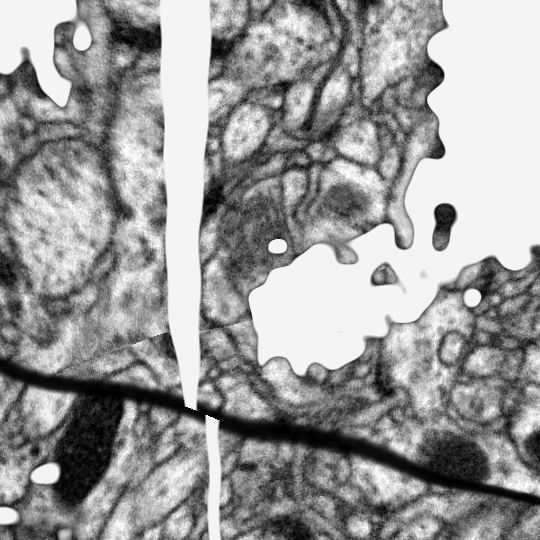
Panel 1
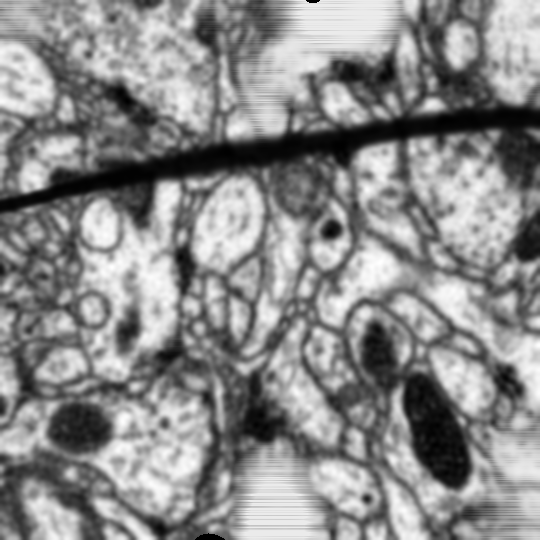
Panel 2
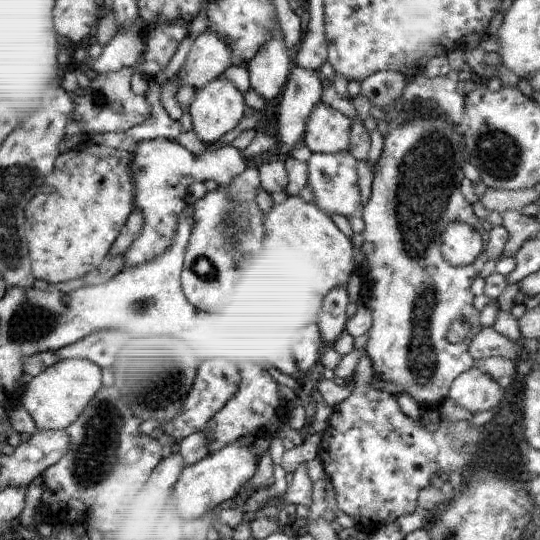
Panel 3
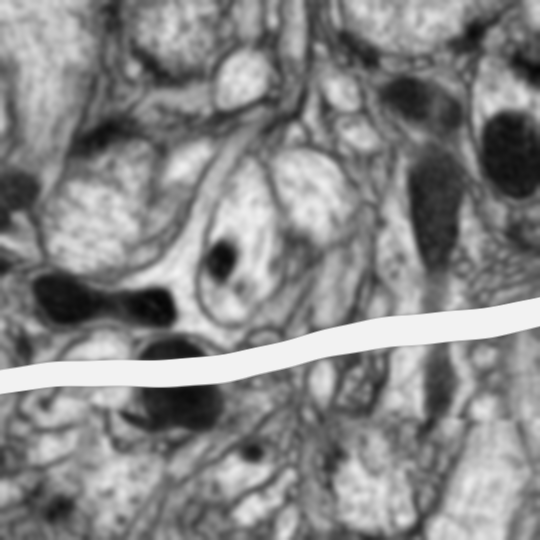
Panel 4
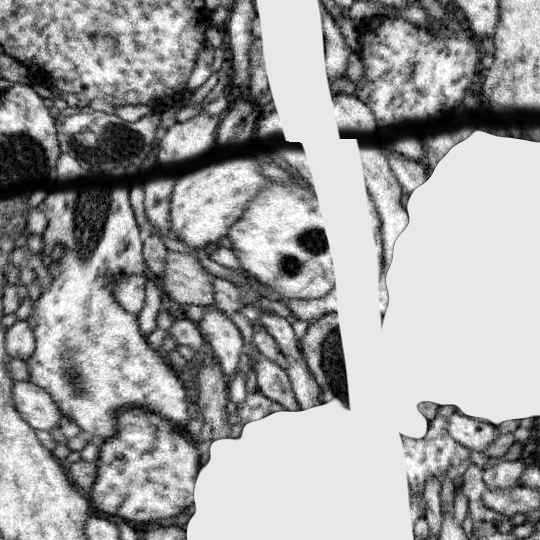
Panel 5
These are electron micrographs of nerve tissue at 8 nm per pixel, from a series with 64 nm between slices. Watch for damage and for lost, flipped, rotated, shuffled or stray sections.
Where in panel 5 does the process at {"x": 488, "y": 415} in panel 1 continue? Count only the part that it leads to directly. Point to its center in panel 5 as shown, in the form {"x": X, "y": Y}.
{"x": 38, "y": 408}

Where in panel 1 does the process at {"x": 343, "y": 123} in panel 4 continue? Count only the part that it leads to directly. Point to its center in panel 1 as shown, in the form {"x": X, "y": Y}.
{"x": 351, "y": 192}

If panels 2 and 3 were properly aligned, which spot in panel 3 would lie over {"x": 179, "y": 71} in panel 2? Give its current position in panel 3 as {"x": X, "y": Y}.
{"x": 362, "y": 24}

